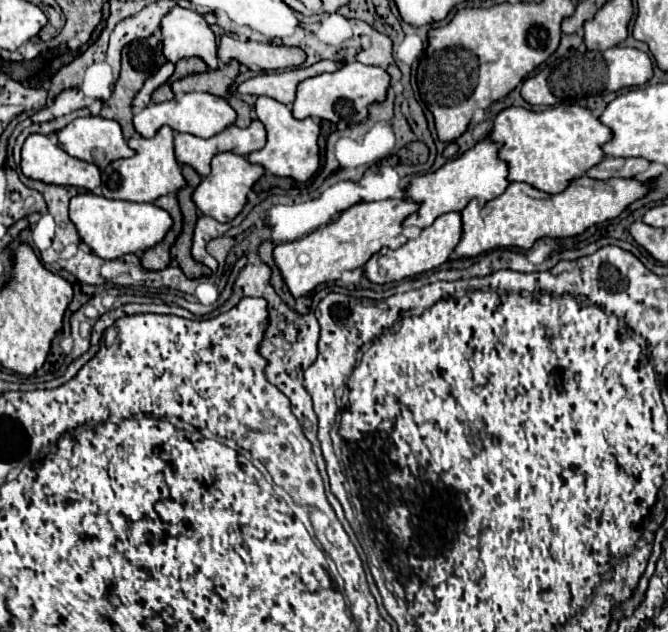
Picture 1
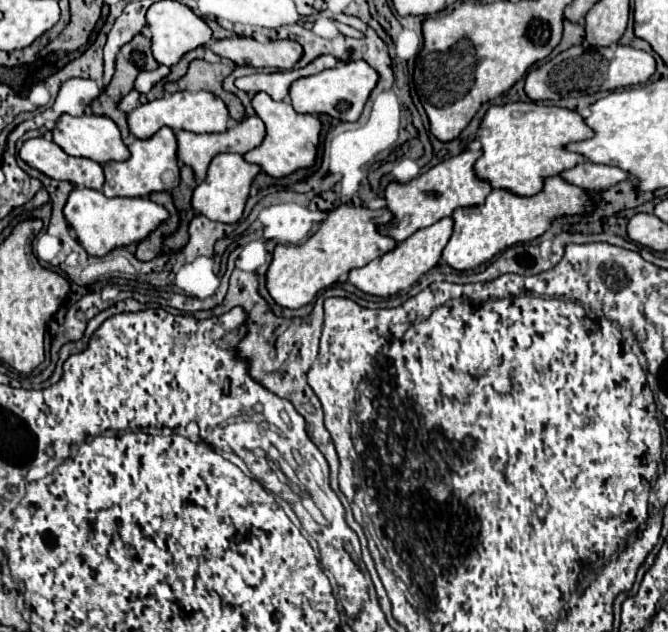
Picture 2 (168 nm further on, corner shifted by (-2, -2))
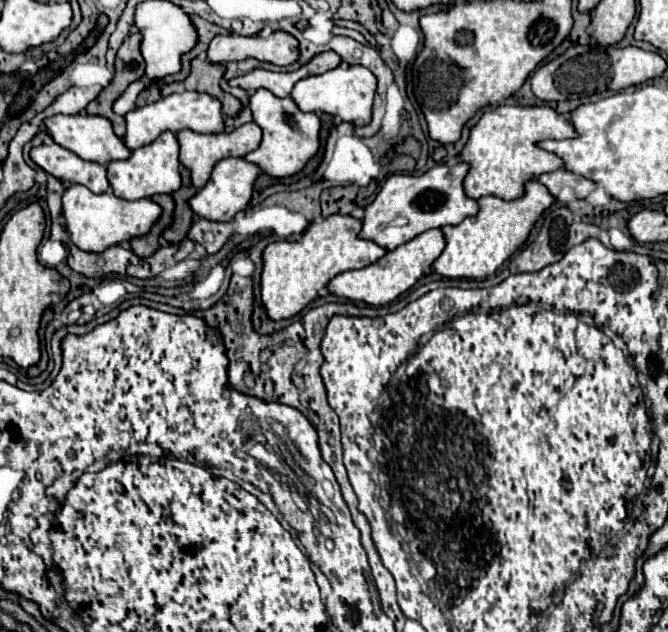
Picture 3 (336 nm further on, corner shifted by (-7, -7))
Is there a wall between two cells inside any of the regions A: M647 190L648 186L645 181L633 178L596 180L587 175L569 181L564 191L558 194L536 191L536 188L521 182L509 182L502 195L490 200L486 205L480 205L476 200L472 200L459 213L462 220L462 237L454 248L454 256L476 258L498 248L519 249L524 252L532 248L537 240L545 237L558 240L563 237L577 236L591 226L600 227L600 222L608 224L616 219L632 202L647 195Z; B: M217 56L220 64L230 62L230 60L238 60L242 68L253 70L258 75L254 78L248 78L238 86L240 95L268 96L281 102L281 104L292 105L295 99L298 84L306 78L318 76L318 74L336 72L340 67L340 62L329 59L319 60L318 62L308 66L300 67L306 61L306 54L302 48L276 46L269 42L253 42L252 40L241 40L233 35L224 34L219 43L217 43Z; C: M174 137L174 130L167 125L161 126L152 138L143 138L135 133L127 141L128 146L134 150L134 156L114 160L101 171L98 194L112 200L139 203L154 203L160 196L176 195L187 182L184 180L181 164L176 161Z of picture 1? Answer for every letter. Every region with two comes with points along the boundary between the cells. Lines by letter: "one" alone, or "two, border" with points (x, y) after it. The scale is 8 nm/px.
A: one
B: two, border (299, 67), (261, 71), (258, 74)
C: one

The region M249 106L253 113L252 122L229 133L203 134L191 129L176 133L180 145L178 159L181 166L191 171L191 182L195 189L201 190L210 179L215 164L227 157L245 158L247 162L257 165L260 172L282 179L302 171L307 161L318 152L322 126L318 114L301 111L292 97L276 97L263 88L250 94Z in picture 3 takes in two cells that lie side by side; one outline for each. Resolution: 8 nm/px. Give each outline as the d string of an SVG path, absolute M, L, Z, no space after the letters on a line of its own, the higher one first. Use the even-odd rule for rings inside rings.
M263 88L250 94L249 106L253 113L252 122L261 129L262 140L255 151L245 155L247 162L257 165L260 172L277 179L302 171L307 161L311 160L320 148L319 131L322 121L319 115L301 111L290 96L276 97L271 91Z
M245 123L237 127L231 132L203 134L191 131L191 129L182 129L176 133L177 142L180 145L179 161L181 166L187 167L191 171L191 182L195 189L201 190L208 179L215 164L221 159L227 157L242 157L244 158L247 153L255 151L261 144L262 132L258 125L255 123Z

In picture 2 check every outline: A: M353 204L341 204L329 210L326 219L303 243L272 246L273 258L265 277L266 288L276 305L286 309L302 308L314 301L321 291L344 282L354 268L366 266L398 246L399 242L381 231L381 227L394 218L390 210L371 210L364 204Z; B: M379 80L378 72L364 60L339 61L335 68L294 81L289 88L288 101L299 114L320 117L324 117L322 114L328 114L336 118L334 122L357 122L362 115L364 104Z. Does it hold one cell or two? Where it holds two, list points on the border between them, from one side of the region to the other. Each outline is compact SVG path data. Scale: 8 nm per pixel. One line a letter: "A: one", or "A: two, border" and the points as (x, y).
A: one
B: one

